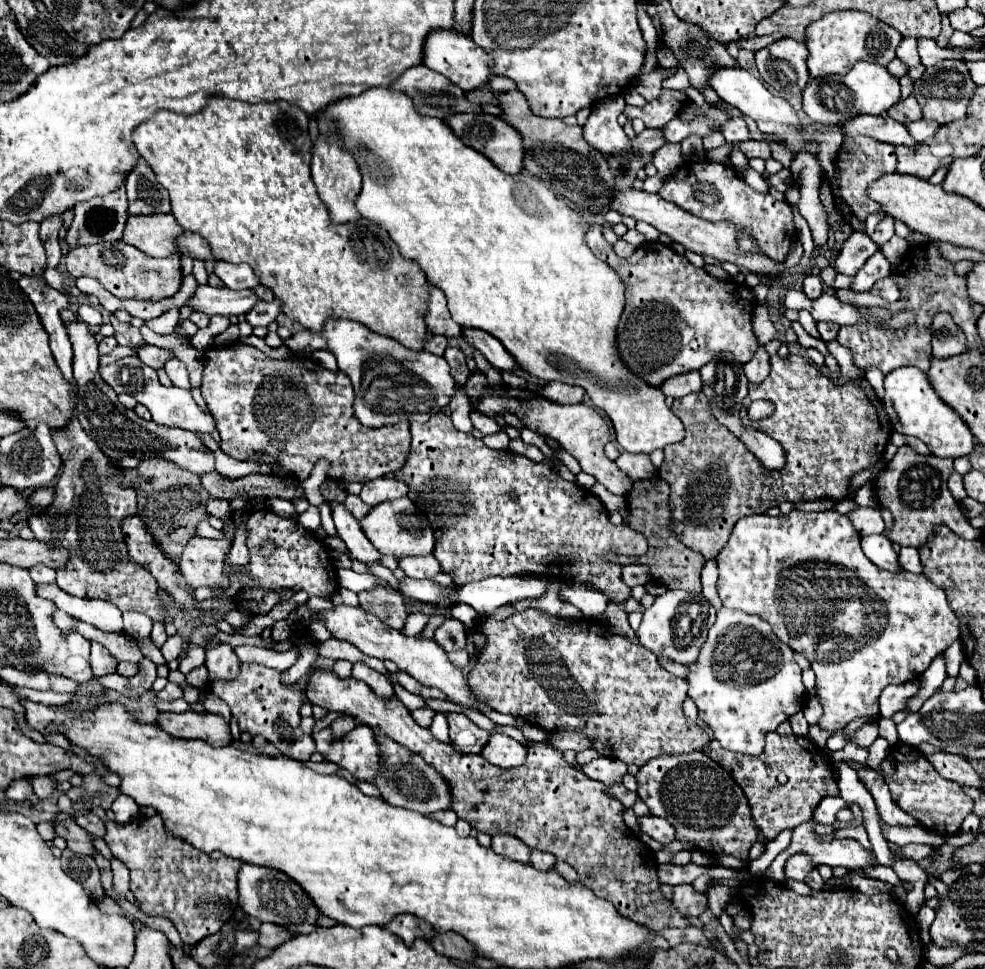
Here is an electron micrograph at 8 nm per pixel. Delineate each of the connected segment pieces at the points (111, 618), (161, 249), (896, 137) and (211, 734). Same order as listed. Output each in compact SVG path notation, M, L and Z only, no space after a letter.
M49 584L49 588L37 586L39 596L45 596L55 602L55 606L69 616L93 624L95 628L103 632L115 632L123 634L123 620L121 620L121 610L115 604L103 602L103 600L85 600L85 598L75 598L67 592L63 592L57 584Z
M173 214L129 216L123 232L123 240L147 256L165 258L179 254L177 238L183 236L183 228L175 222Z
M857 116L849 120L849 124L841 124L843 132L847 136L871 136L879 142L887 142L893 146L907 146L907 148L917 148L917 140L909 134L907 126L889 118L889 116Z
M187 710L183 714L159 712L157 726L175 738L197 738L213 746L225 746L231 742L229 726L217 714L199 714L193 710Z

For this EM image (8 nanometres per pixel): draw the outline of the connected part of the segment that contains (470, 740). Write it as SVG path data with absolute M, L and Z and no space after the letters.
M445 712L445 716L449 722L451 744L457 746L455 750L465 754L479 754L485 746L485 740L489 740L489 732L481 730L461 712Z

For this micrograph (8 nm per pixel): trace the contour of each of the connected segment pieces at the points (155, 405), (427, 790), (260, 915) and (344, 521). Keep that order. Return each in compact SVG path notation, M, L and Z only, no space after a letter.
M127 356L117 360L117 364L109 364L105 368L99 368L103 380L117 392L117 394L129 394L133 396L139 404L143 404L151 416L153 422L161 424L161 426L175 426L175 428L183 428L195 434L209 434L213 436L215 432L215 420L209 412L205 412L191 396L189 390L181 390L175 386L163 386L155 374L155 370L147 364L143 364L137 356Z
M373 728L375 740L381 748L379 756L379 770L373 778L373 784L381 792L381 798L393 806L401 806L407 810L415 810L423 816L431 816L439 810L449 810L453 806L453 796L451 796L451 786L449 782L431 766L427 764L419 754L407 750L403 744L397 744L389 736L381 734L379 730Z
M243 864L239 870L239 906L257 920L277 924L295 936L317 930L317 920L321 916L321 910L309 894L285 872L251 864Z
M343 502L333 504L333 522L335 522L339 538L345 542L345 546L349 548L349 554L355 560L361 560L365 564L379 562L381 554L373 548L373 544L369 542L369 538L361 530L359 520L345 508Z

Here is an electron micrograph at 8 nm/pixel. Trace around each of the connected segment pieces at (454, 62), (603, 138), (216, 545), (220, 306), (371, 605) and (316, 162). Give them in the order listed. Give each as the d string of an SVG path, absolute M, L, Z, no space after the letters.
M433 32L433 36L429 36L429 40L425 42L423 64L443 74L445 78L449 78L453 84L457 84L465 92L487 86L489 78L493 76L493 58L483 48L473 44L469 36L457 34L457 32Z
M595 104L587 124L583 126L583 136L593 148L607 156L633 152L633 140L619 126L611 106Z
M235 522L223 526L223 538L211 539L193 536L179 560L179 572L187 586L229 586L229 578L223 576L225 556L235 540Z
M199 286L195 296L189 300L189 306L209 316L213 314L239 316L239 314L247 314L257 302L261 302L261 298L255 296L253 290L231 290L225 286L223 288Z
M389 586L375 588L373 592L361 592L359 606L395 630L403 630L407 622L405 600L397 590Z
M319 136L313 148L311 176L317 186L319 198L327 206L327 212L335 224L347 224L361 218L361 214L355 208L355 196L357 190L361 190L361 174L357 174L357 164L353 164L353 160L349 160L349 156L345 156L341 148L337 148L337 144L325 144L325 140L321 140Z

